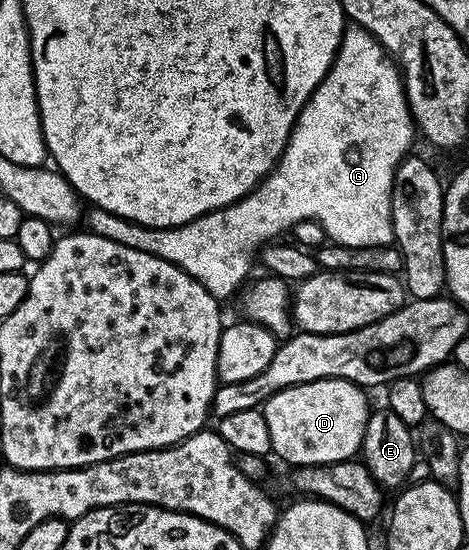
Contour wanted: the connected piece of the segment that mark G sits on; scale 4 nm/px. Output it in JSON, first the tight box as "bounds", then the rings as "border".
{"bounds":[85,24,417,300],"border":[[[351,24],[343,31],[339,51],[329,72],[321,84],[317,84],[305,108],[301,108],[278,164],[251,193],[233,204],[202,214],[183,226],[166,228],[140,226],[108,210],[91,208],[85,214],[86,229],[97,236],[105,236],[105,240],[125,244],[125,248],[137,248],[161,260],[169,260],[169,264],[193,276],[193,280],[203,285],[213,297],[226,300],[234,296],[243,281],[248,281],[251,253],[255,249],[256,253],[264,244],[283,236],[286,230],[287,233],[294,231],[301,220],[313,220],[321,224],[328,239],[340,246],[365,248],[392,245],[395,233],[391,219],[391,189],[395,169],[408,157],[410,150],[407,149],[414,138],[417,138],[417,127],[415,119],[411,117],[398,65],[372,34]]]}

